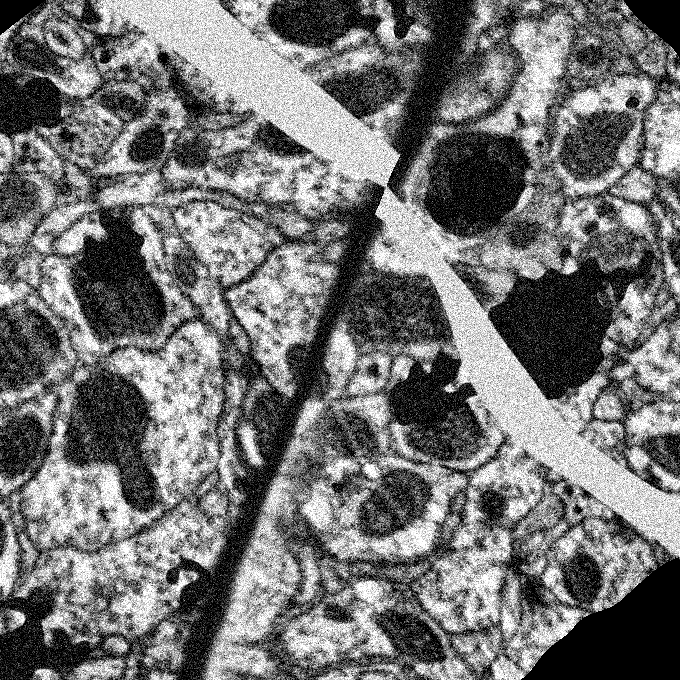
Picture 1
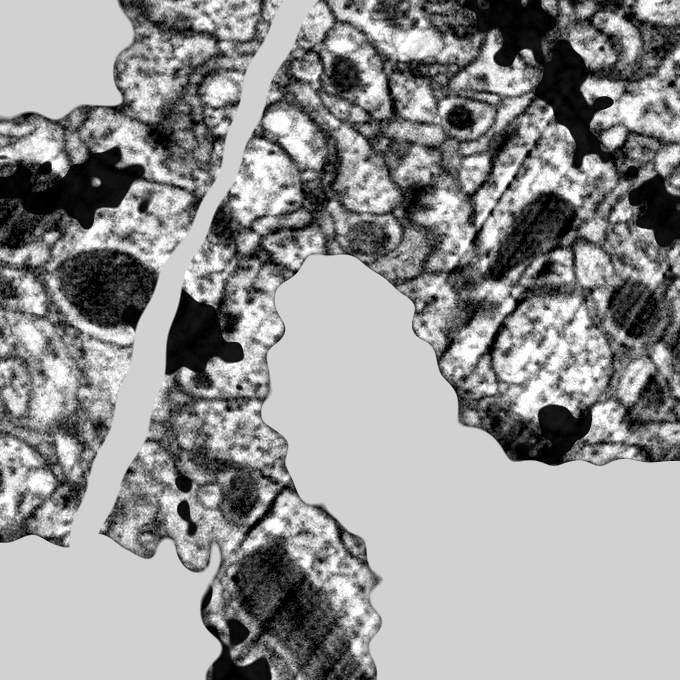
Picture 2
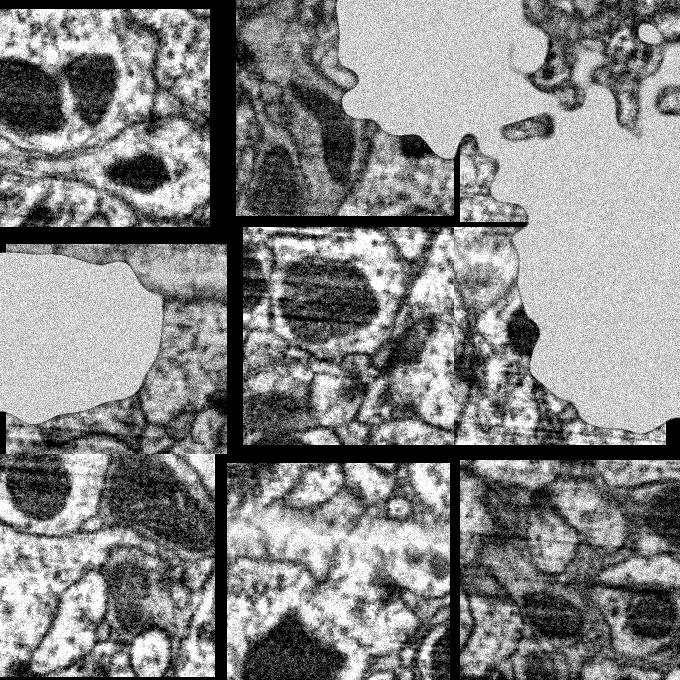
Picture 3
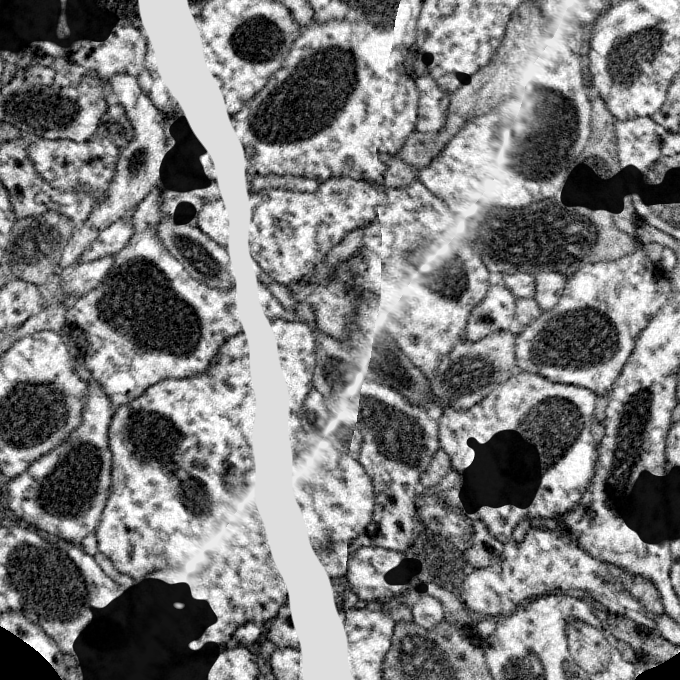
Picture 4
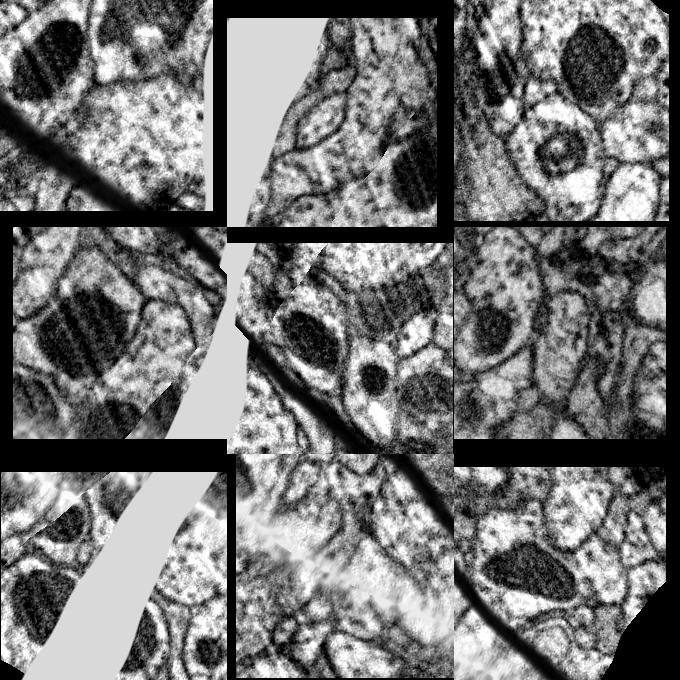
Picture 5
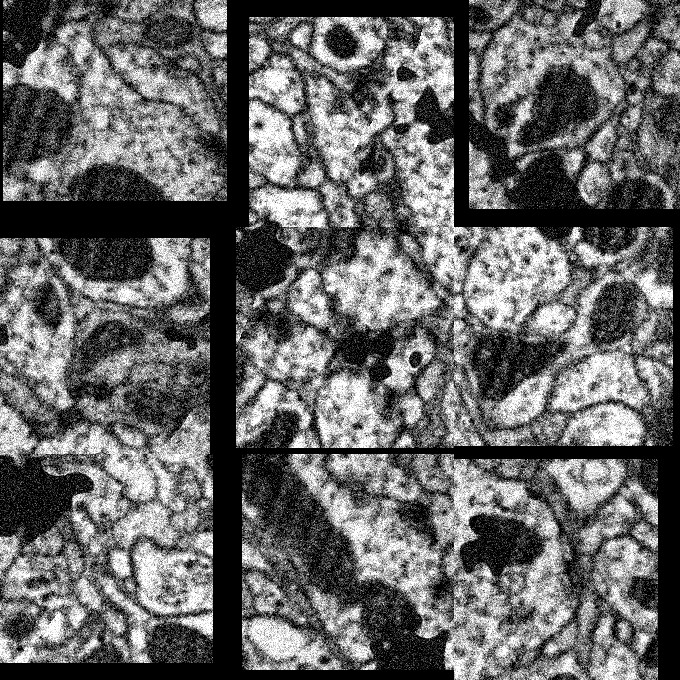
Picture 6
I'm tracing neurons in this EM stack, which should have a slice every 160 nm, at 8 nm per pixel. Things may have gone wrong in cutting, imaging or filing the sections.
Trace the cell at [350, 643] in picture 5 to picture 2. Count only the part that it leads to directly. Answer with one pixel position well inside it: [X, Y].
[223, 88]

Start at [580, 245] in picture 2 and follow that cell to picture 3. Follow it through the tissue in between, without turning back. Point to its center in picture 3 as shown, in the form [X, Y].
[663, 571]

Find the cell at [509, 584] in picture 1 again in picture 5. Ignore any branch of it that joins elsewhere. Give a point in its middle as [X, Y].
[636, 547]

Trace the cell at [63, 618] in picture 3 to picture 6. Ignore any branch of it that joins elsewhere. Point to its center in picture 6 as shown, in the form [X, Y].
[156, 78]

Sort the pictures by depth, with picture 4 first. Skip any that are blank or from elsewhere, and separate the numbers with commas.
4, 1, 5, 3, 6, 2

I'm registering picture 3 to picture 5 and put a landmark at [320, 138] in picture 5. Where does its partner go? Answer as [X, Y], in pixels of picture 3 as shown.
[91, 437]

